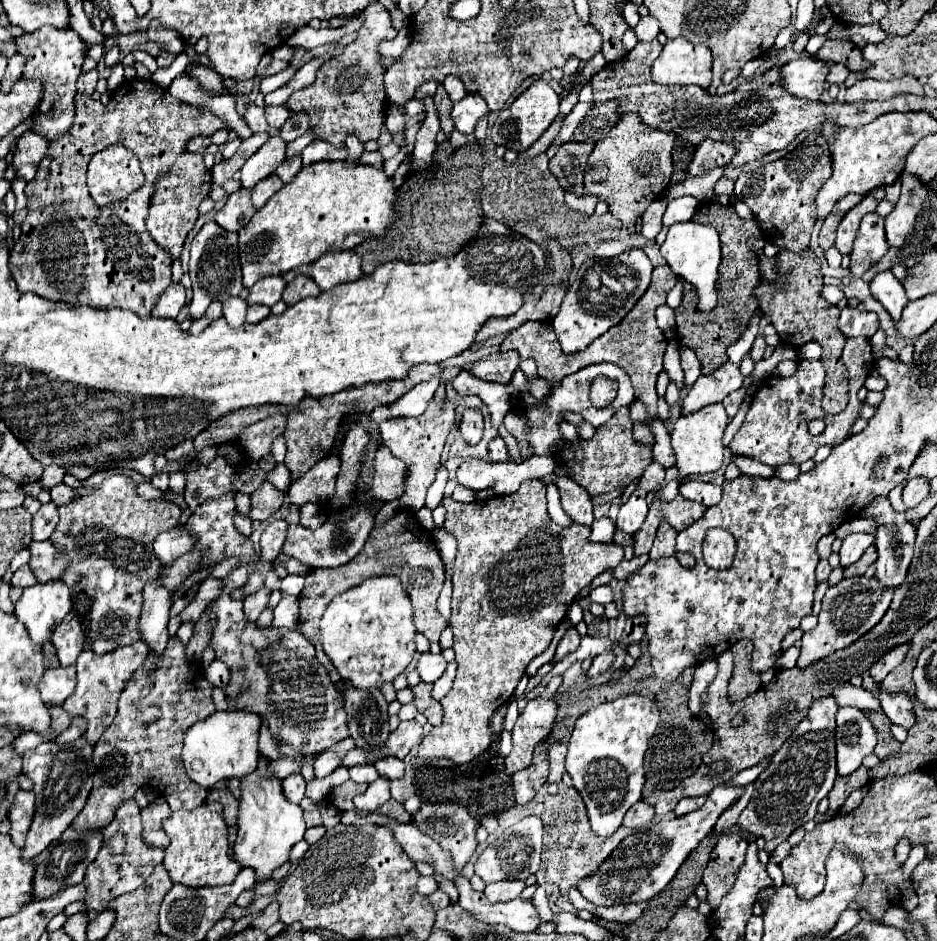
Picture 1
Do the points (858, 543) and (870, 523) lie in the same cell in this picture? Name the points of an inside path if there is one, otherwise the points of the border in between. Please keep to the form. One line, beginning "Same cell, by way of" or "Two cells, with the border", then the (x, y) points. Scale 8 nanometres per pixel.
Two cells, with the border (838, 553), (838, 551), (841, 549), (842, 541), (849, 534), (871, 533), (875, 535)

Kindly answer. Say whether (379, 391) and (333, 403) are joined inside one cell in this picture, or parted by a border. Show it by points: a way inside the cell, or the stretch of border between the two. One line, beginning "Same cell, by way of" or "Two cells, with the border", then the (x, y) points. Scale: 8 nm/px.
Same cell, by way of (341, 407)

